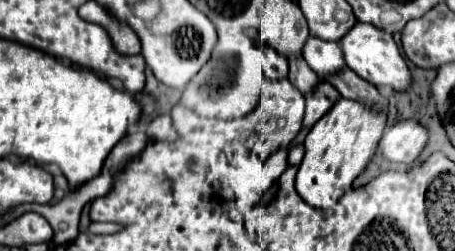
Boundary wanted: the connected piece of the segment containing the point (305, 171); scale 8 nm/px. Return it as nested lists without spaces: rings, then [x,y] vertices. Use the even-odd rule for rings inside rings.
[[[339,99],[331,111],[313,125],[305,139],[305,157],[295,179],[299,197],[315,209],[333,207],[353,187],[353,181],[375,157],[385,127],[385,115],[375,113],[357,101]]]

